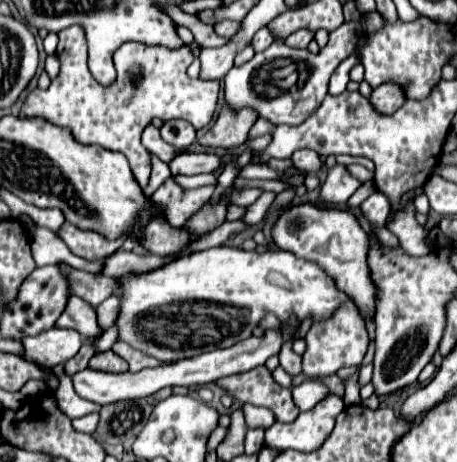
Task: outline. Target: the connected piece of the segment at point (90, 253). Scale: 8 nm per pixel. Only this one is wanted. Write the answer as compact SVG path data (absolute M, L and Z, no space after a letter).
M65 221L61 225L57 235L65 241L65 245L71 249L73 255L83 257L87 261L97 261L97 259L109 257L125 241L125 237L119 237L119 241L107 241L107 237L99 237L99 233L75 229L75 225L71 225L69 221Z

